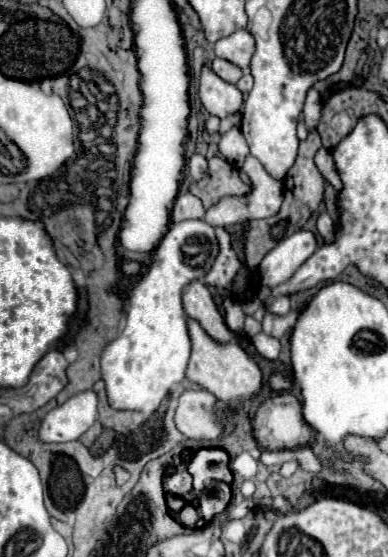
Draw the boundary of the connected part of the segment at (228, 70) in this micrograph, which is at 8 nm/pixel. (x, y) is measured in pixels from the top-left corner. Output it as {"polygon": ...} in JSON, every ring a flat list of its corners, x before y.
{"polygon":[[215,58,215,60,211,62,211,68,213,68,213,72,215,72,219,78,223,78,225,82,231,82,231,84,235,84,235,82,243,76,241,68,237,68,235,64,231,64,231,62,223,60,223,58]]}

